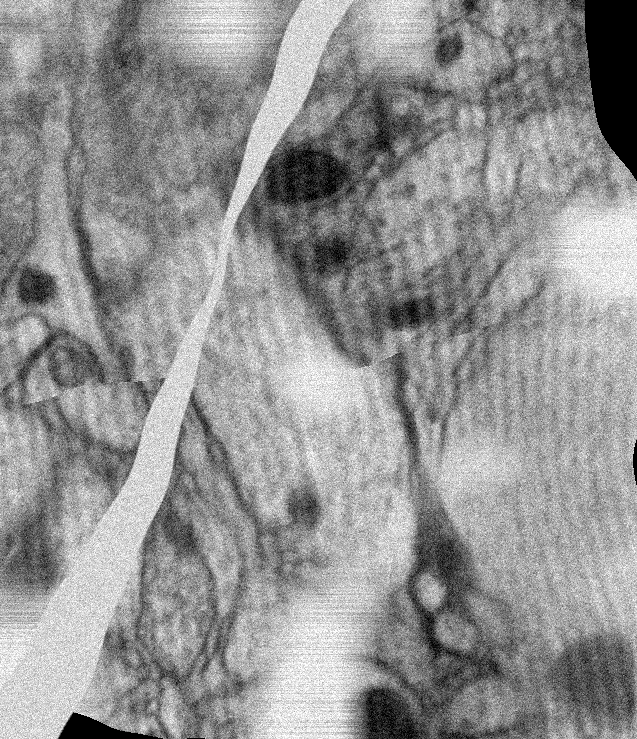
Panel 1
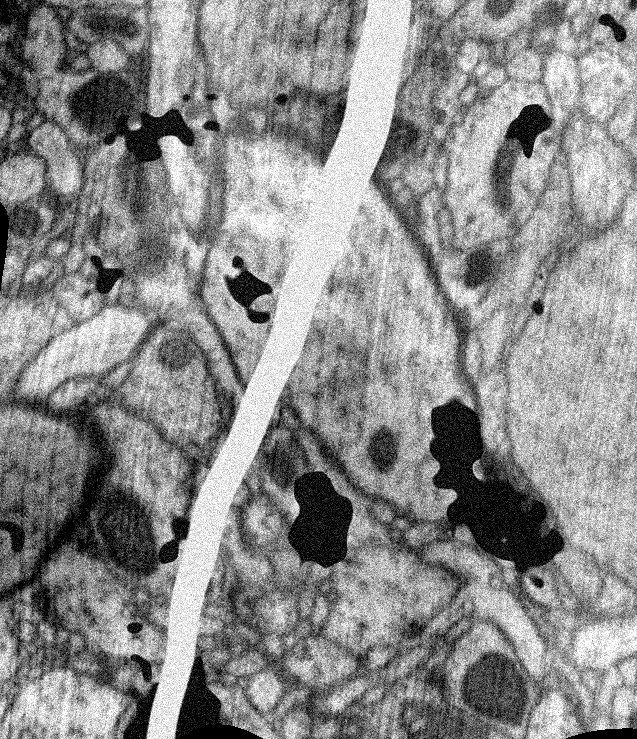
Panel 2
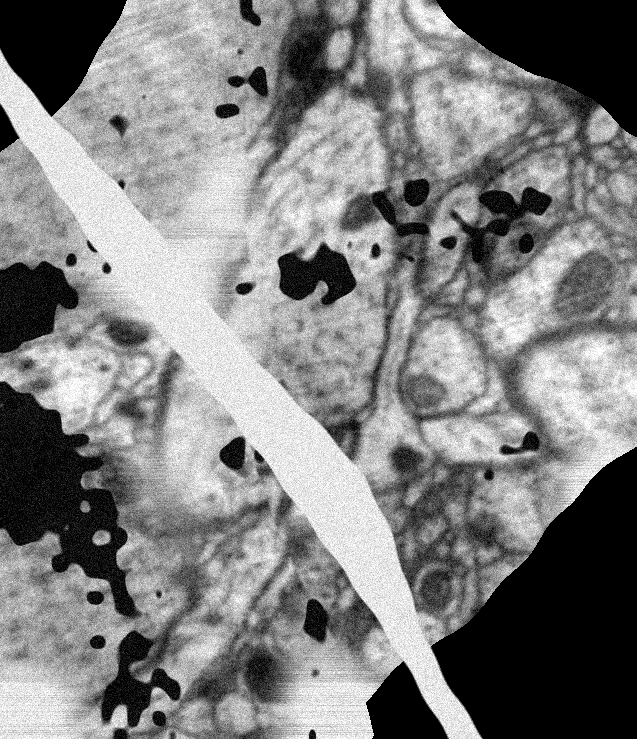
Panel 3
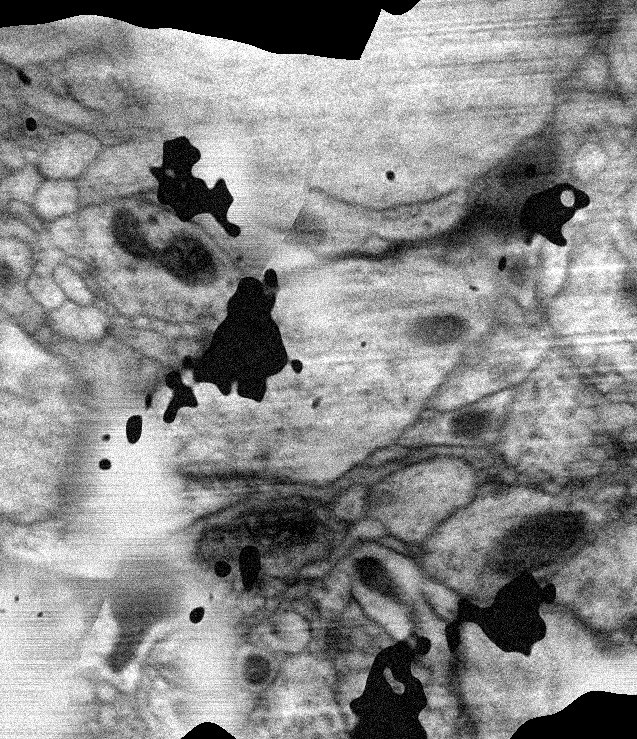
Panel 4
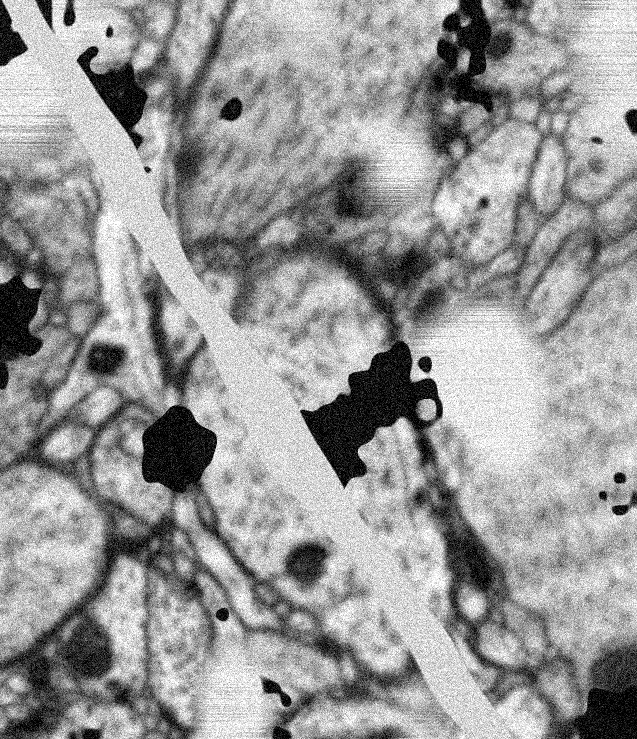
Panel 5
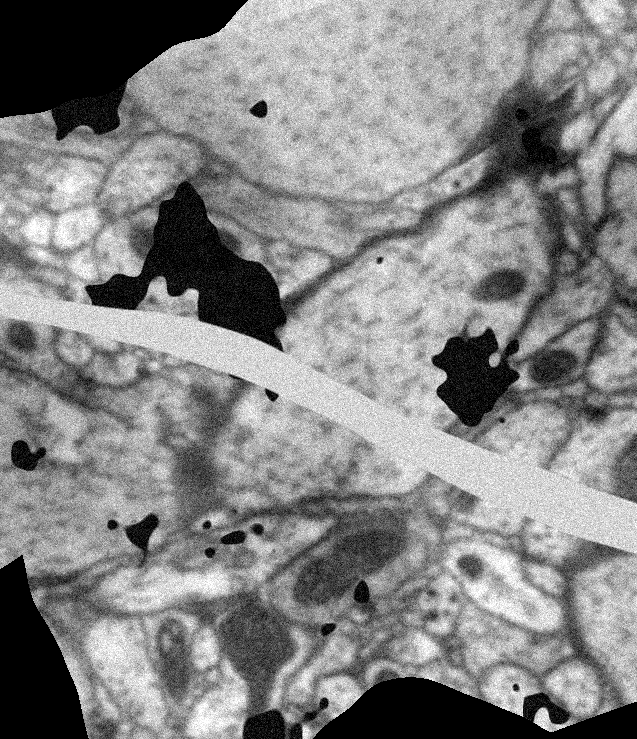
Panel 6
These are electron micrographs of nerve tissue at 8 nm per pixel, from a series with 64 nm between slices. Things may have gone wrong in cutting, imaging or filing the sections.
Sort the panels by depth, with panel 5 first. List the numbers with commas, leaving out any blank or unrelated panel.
5, 1, 3, 2, 6, 4

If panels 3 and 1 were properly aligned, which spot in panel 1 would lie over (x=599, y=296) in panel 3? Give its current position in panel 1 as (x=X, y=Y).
(x=22, y=554)

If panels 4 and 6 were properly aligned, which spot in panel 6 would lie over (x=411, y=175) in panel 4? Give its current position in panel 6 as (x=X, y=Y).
(x=403, y=160)

